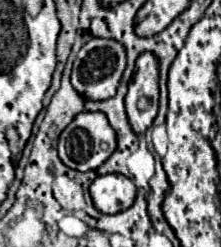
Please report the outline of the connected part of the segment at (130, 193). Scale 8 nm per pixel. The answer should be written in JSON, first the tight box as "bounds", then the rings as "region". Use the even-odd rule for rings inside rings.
{"bounds":[90,175,136,215],"region":[[[100,175],[90,185],[94,207],[104,215],[114,215],[128,209],[136,197],[136,185],[124,175]]]}

